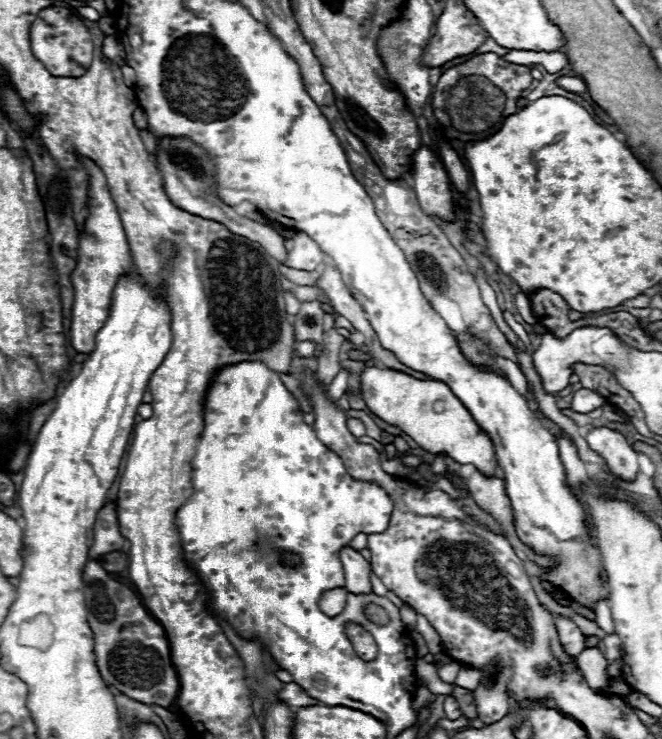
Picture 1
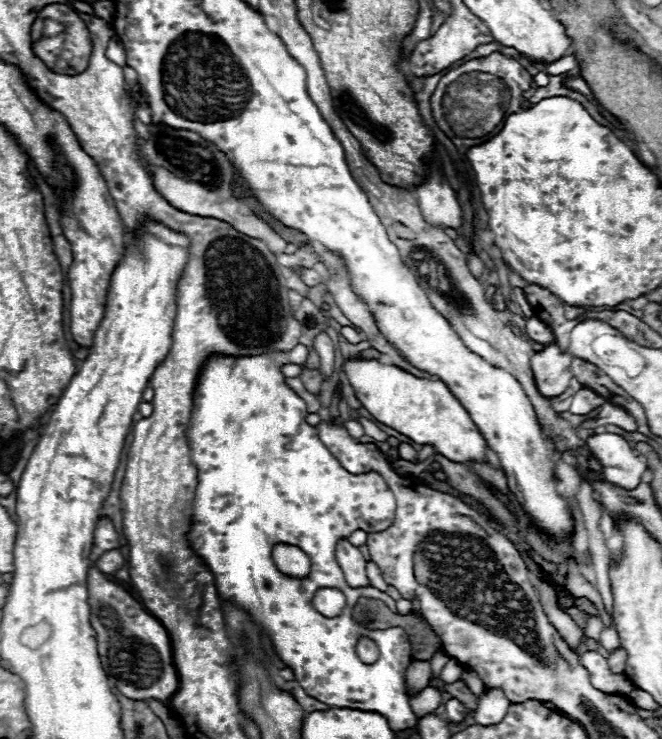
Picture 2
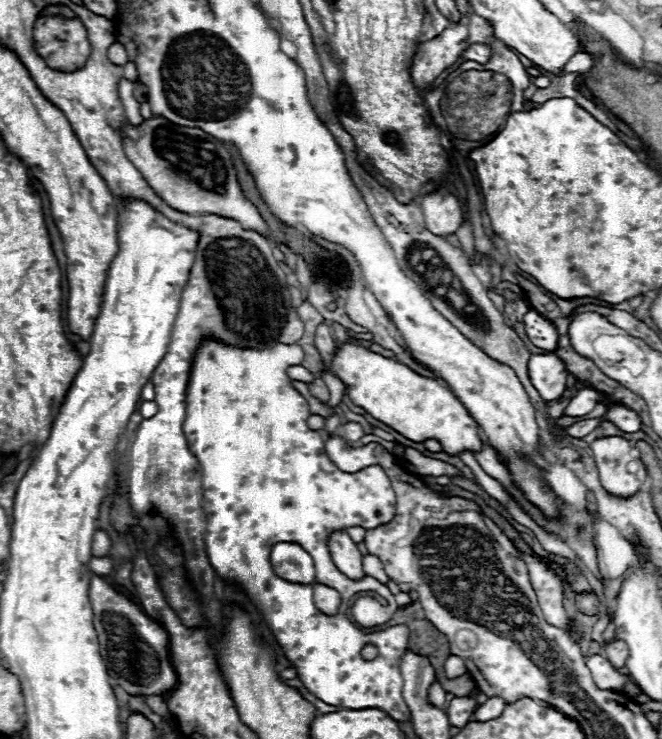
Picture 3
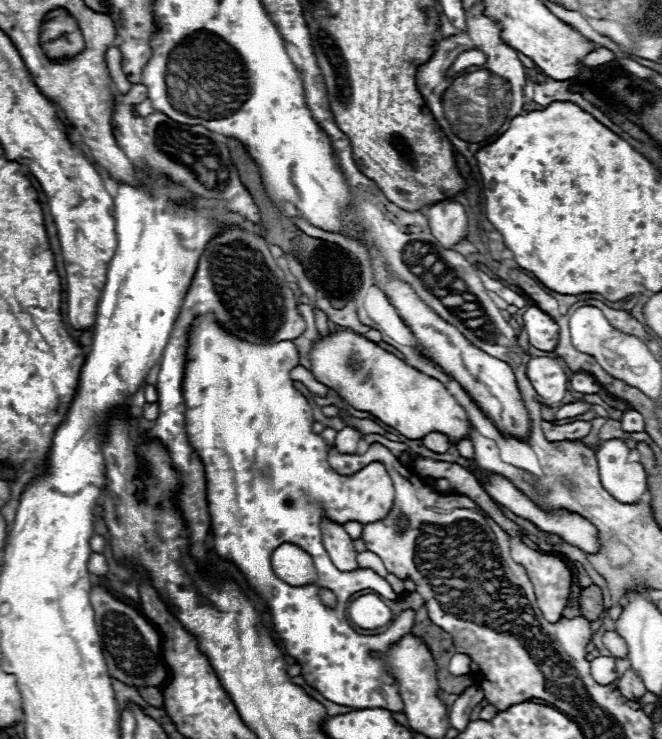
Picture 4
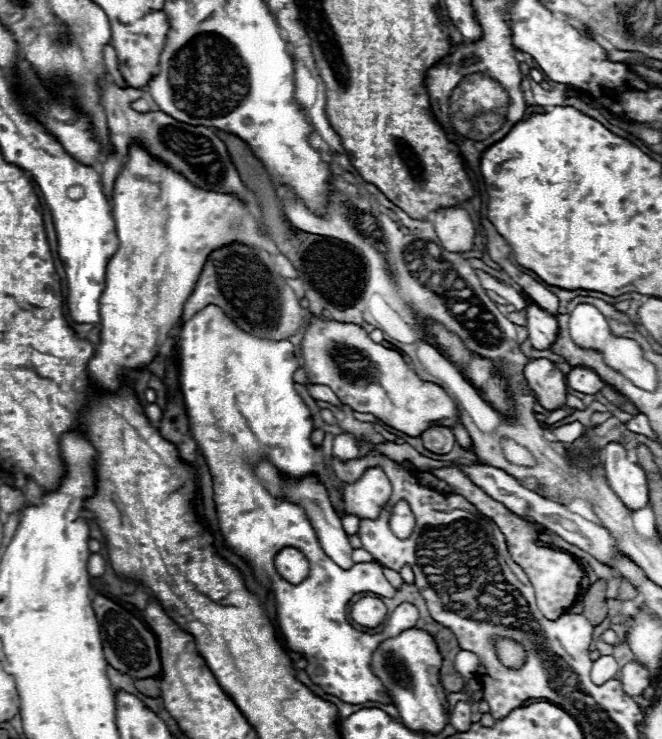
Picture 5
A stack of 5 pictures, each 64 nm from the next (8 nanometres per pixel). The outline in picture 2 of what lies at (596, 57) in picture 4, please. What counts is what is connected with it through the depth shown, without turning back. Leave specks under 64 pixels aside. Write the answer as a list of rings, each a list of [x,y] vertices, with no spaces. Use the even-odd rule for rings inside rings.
[[[566,54],[566,56],[562,56],[562,58],[558,58],[556,62],[550,62],[550,64],[544,64],[546,66],[546,74],[550,74],[550,76],[558,76],[558,74],[566,74],[566,72],[570,72],[570,70],[578,70],[580,66],[578,66],[578,60],[576,60],[576,56],[574,54]]]

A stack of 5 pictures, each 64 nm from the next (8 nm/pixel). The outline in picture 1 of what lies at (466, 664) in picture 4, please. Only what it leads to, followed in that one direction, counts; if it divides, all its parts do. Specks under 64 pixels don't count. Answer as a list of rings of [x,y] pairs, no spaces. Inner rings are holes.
[[[456,662],[442,666],[442,668],[440,668],[440,680],[442,680],[442,682],[448,682],[448,684],[450,684],[450,682],[454,682],[454,680],[456,680],[458,670],[460,670],[460,666],[458,666]]]

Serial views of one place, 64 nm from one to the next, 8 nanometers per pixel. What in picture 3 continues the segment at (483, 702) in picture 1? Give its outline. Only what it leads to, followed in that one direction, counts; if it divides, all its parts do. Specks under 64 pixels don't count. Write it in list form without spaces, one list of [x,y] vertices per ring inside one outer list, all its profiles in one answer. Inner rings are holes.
[[[488,698],[484,704],[480,704],[474,712],[478,722],[488,722],[488,720],[496,720],[506,708],[506,702],[502,698]]]

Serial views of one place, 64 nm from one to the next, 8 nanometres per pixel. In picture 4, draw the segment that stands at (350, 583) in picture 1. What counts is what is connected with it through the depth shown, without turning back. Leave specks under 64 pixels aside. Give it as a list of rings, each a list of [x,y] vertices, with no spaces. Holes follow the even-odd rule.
[[[322,522],[322,542],[338,570],[352,572],[352,570],[360,568],[356,562],[358,552],[354,550],[354,542],[340,524]]]

